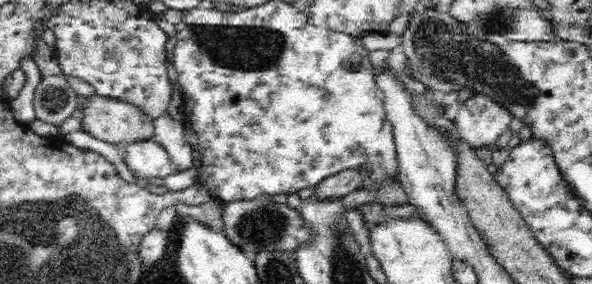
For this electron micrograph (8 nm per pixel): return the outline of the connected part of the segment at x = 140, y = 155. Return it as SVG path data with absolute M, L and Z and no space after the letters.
M155 139L127 144L125 164L135 177L159 181L174 173L170 157Z

